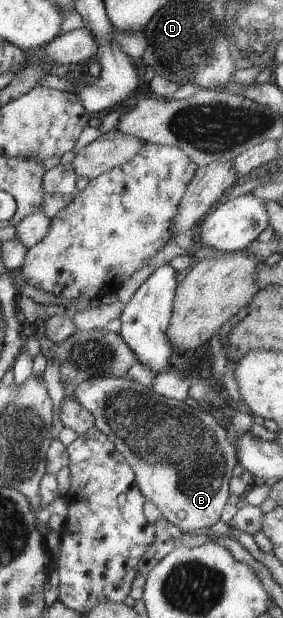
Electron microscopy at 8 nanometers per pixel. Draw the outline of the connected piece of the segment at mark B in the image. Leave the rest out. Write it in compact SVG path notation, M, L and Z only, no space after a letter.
M101 376L93 377L79 383L75 388L74 399L89 413L91 413L94 419L94 426L98 431L101 431L104 435L108 435L109 440L114 444L115 450L126 460L128 465L131 465L131 469L135 473L135 482L137 487L143 496L152 503L157 505L159 512L164 519L167 519L169 523L179 527L184 531L197 531L197 529L210 529L213 528L221 519L222 512L225 510L228 504L230 480L232 479L233 469L238 462L236 449L234 445L231 445L229 437L227 437L226 428L222 427L215 417L207 411L202 411L196 404L189 402L176 401L170 398L162 397L153 391L152 388L142 387L139 383L125 379L123 377L115 376Z

